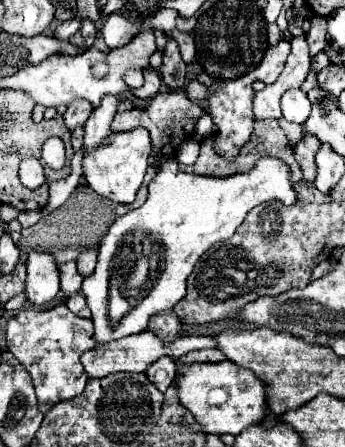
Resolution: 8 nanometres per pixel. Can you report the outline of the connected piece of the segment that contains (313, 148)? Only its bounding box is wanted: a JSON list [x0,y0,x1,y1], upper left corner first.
[294,136,320,184]

